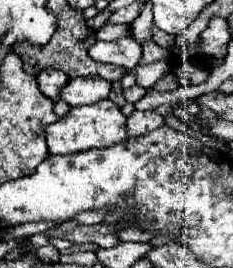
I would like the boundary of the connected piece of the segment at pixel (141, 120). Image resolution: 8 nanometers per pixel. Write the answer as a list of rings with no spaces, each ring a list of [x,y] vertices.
[[[135,110],[129,118],[127,118],[127,134],[129,136],[143,136],[159,126],[163,126],[163,116],[159,116],[155,110],[149,112],[139,112]]]

